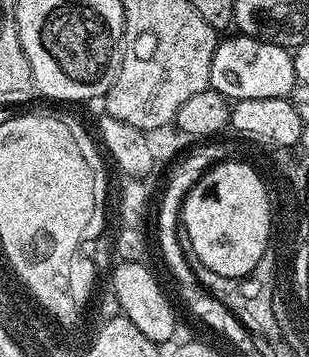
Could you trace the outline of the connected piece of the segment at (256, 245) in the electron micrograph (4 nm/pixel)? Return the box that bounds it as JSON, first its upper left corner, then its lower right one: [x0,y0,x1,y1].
[181,160,267,277]

